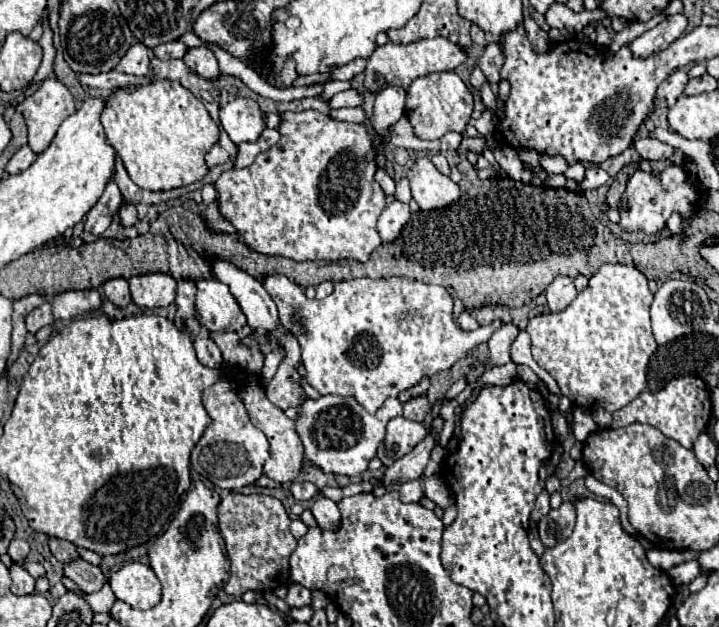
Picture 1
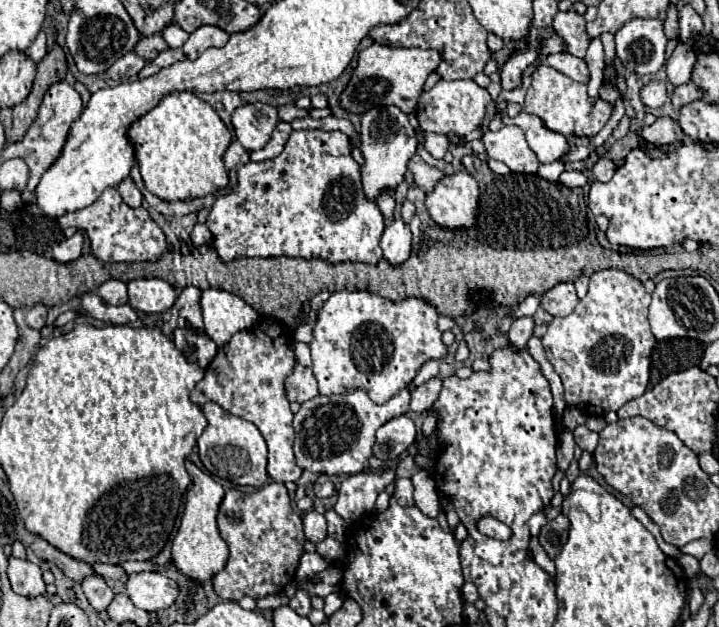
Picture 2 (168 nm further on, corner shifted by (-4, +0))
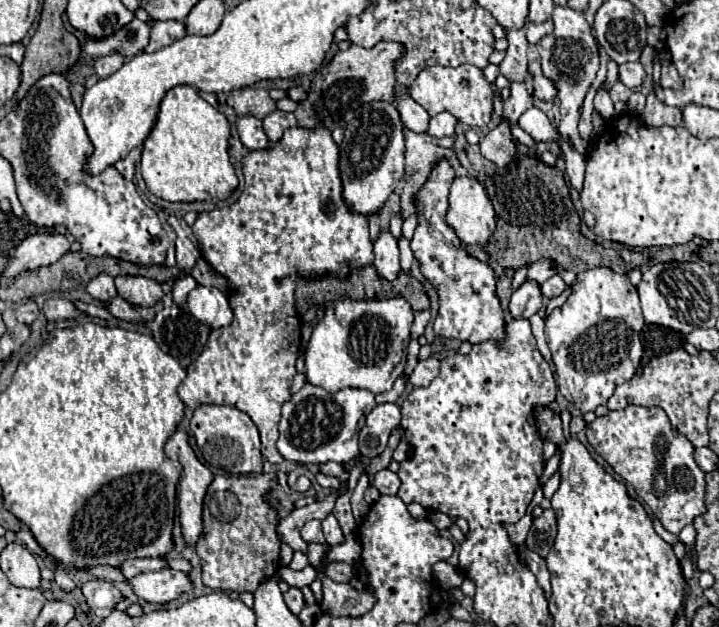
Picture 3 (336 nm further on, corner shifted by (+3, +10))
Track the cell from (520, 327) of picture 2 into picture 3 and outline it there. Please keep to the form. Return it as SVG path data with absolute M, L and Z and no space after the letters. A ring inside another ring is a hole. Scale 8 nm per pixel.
M526 280L520 288L514 290L510 300L510 312L514 318L530 318L540 308L542 308L542 292L538 282Z

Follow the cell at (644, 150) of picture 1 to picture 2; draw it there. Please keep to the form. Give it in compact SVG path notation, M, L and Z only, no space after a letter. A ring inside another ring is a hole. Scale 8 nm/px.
M657 118L655 124L643 126L641 136L645 142L653 146L673 146L673 144L683 142L685 138L681 126L671 118Z

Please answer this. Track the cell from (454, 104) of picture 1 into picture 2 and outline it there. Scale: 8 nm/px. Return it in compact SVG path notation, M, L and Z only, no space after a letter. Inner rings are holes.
M439 80L431 90L421 92L419 104L417 104L417 120L419 128L423 132L435 132L435 134L455 134L455 136L467 136L477 126L481 126L485 118L485 108L489 104L491 96L485 88L477 86L473 80Z

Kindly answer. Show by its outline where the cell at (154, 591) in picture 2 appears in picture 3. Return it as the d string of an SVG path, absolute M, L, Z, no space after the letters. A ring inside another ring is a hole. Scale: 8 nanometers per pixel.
M166 568L162 572L138 574L130 580L130 586L134 588L136 596L140 596L152 604L168 604L194 588L188 574L176 572L170 568Z

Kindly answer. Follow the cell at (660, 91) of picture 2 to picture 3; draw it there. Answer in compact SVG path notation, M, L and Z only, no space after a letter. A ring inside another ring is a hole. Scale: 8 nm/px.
M626 62L618 66L618 78L622 80L622 84L626 84L628 88L636 88L644 82L644 68L640 62Z

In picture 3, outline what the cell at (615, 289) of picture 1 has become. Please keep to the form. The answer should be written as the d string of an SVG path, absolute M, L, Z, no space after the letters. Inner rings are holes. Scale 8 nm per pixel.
M606 266L580 272L570 298L560 308L554 308L546 316L546 340L552 352L552 362L556 368L554 374L560 394L568 402L572 402L572 406L578 408L582 414L594 412L596 406L606 404L608 398L614 394L614 388L628 382L634 376L636 368L640 366L642 328L644 328L644 318L638 302L638 292L630 284L626 274L616 274Z

